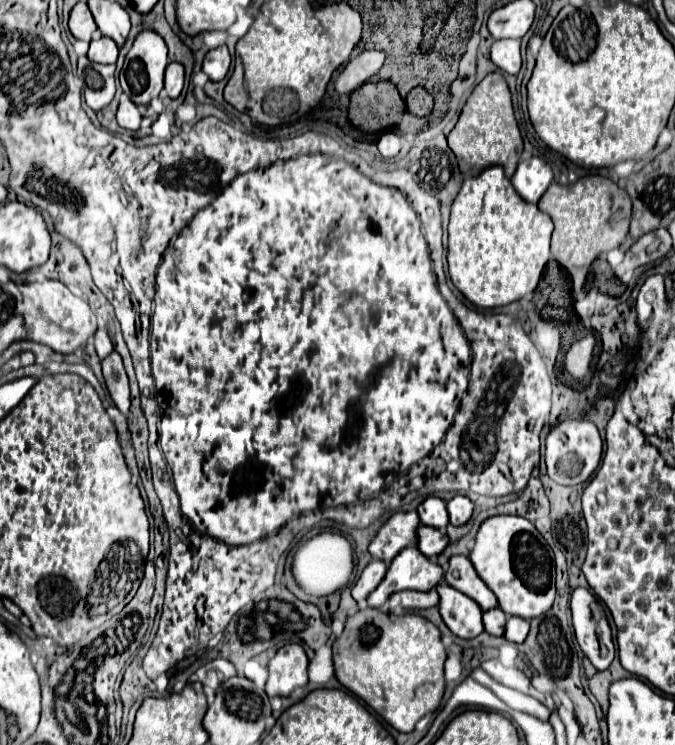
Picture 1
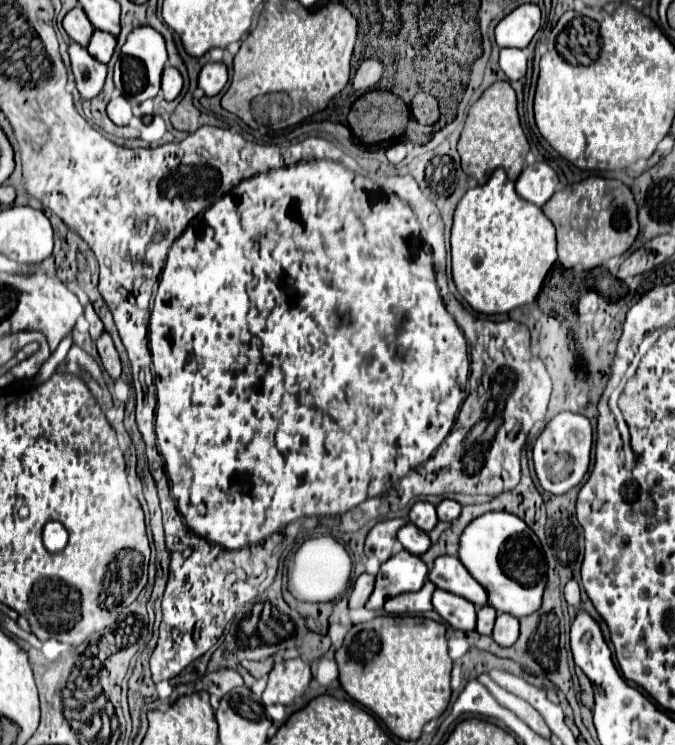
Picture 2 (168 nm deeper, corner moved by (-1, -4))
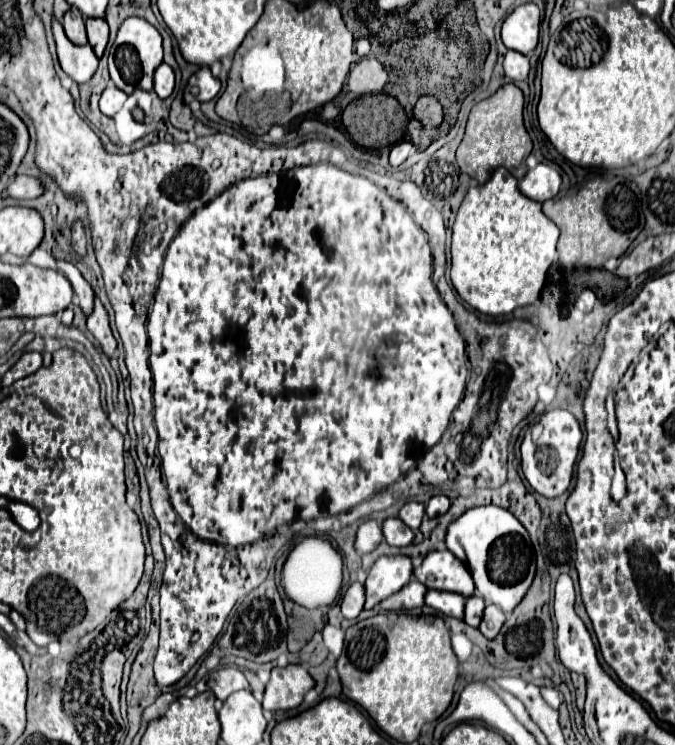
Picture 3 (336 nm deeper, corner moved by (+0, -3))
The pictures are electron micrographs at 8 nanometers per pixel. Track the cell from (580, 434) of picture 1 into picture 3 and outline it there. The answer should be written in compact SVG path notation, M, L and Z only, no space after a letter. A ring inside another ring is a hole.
M553 409L541 415L539 423L525 433L525 439L521 443L521 467L529 485L545 497L563 495L571 485L581 441L583 441L581 425L569 411Z

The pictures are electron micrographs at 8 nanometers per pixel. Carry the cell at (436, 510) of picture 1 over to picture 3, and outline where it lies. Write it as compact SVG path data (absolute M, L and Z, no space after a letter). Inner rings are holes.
M411 501L411 503L405 503L403 509L399 511L399 519L401 519L407 527L411 527L413 531L419 529L423 517L425 517L425 505L423 505L423 503Z

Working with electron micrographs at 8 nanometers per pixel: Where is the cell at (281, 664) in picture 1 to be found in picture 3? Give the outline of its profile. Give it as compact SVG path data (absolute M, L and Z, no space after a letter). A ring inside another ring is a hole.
M287 665L287 667L273 667L271 679L265 687L263 709L277 711L277 709L295 709L303 701L305 693L315 685L313 677L301 665Z

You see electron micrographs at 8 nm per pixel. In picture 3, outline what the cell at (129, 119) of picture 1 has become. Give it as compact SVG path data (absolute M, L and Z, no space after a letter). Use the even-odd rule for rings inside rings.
M109 83L107 89L105 89L103 95L101 95L99 107L101 107L101 111L103 111L107 117L115 117L115 115L121 111L125 99L127 99L127 95L125 95L123 91L119 91L113 83Z

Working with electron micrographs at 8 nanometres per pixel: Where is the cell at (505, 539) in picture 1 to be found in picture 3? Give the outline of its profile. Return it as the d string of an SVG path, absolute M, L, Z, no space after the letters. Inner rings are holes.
M497 505L473 507L449 525L445 543L447 549L465 563L473 575L477 593L487 603L509 613L523 601L535 579L535 553L527 529L511 511Z

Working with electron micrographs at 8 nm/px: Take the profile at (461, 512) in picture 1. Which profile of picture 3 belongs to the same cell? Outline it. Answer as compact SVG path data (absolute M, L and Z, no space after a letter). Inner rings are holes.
M433 495L429 499L429 503L425 505L425 513L429 517L441 517L441 515L445 515L449 511L449 507L451 507L449 497L445 497L445 495Z

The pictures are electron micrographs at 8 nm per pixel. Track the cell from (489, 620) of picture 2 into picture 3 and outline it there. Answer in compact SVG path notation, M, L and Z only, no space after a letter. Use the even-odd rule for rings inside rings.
M473 595L473 597L467 597L467 603L465 603L465 623L471 625L471 627L479 627L479 619L483 617L483 607L485 607L485 601L479 597L479 595Z

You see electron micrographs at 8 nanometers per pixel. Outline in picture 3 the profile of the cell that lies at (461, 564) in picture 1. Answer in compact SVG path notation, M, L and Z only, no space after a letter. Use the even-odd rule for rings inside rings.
M447 549L431 551L425 557L423 565L413 573L427 589L453 591L465 597L471 597L475 593L475 581L471 579L471 573Z

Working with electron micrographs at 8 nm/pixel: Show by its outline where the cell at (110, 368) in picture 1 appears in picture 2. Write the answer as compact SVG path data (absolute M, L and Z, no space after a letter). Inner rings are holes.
M104 330L102 336L96 340L96 346L98 346L98 354L102 358L102 364L106 368L106 372L116 380L120 378L120 372L122 372L122 364L120 364L120 356L114 348L114 342L110 338L110 334Z

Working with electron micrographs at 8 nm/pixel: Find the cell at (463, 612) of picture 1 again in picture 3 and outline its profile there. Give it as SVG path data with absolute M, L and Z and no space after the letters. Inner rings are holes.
M427 591L425 595L425 605L433 607L435 611L455 617L455 619L463 619L463 607L465 607L465 597L459 593L443 593L443 591Z

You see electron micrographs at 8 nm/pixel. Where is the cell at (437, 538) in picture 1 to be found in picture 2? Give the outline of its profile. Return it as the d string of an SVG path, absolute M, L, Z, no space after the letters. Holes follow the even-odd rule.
M406 524L404 528L398 530L396 534L398 542L402 544L404 550L408 550L410 554L424 554L430 548L430 538L426 532L420 532L414 524Z

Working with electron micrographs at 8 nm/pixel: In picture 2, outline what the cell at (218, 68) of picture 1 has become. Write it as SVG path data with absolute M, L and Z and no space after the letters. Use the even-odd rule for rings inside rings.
M206 64L198 76L198 88L204 90L206 96L216 96L228 80L228 70L226 64Z

